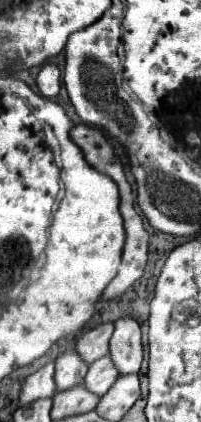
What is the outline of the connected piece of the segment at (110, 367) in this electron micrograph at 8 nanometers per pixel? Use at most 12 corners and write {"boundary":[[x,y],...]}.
{"boundary":[[111,356],[89,366],[87,390],[103,396],[113,386],[117,372]]}

